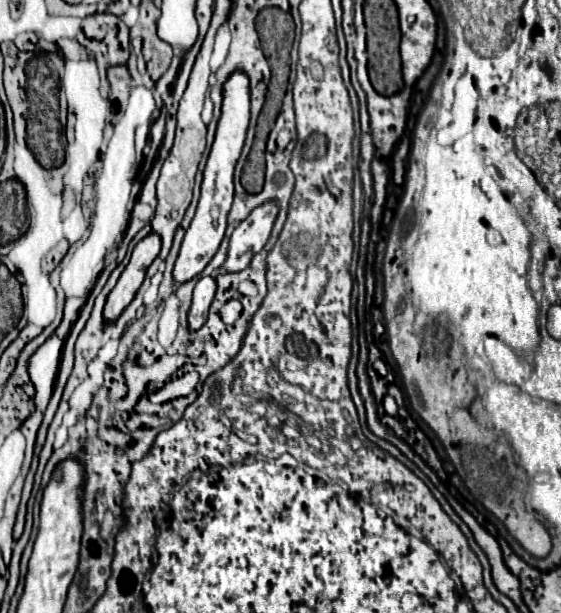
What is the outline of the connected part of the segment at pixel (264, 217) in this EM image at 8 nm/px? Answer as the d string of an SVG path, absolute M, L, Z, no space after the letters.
M274 201L260 205L258 209L254 209L254 213L250 213L232 233L230 237L230 247L228 247L228 255L224 261L224 271L226 273L238 273L244 271L254 253L258 253L272 231L272 225L276 221L278 215L278 207Z

